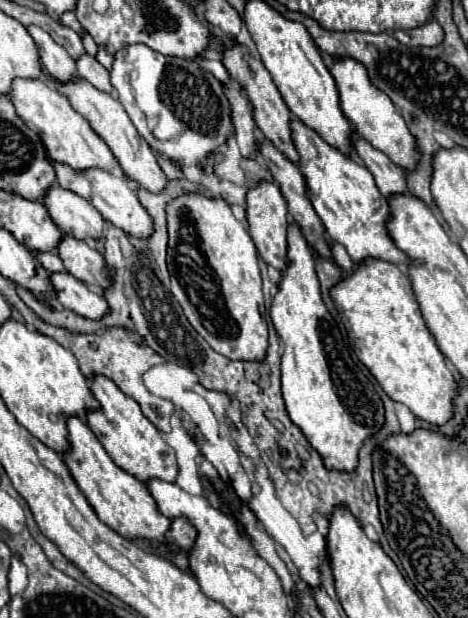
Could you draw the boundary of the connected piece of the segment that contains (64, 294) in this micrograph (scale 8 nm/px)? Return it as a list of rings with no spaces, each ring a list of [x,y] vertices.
[[[49,273],[49,283],[57,297],[55,301],[63,309],[71,309],[89,319],[99,319],[109,311],[107,301],[99,293],[87,289],[69,273]]]

